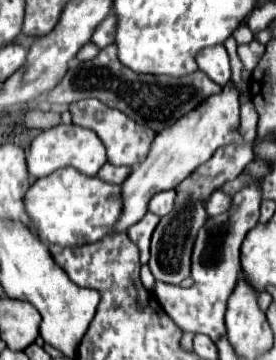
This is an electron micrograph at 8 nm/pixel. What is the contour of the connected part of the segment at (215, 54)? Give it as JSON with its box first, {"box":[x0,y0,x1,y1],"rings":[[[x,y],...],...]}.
{"box":[197,45,231,87],"rings":[[[223,45],[207,47],[205,51],[197,53],[197,65],[203,73],[207,73],[215,83],[225,87],[231,81],[231,63],[229,53]]]}

